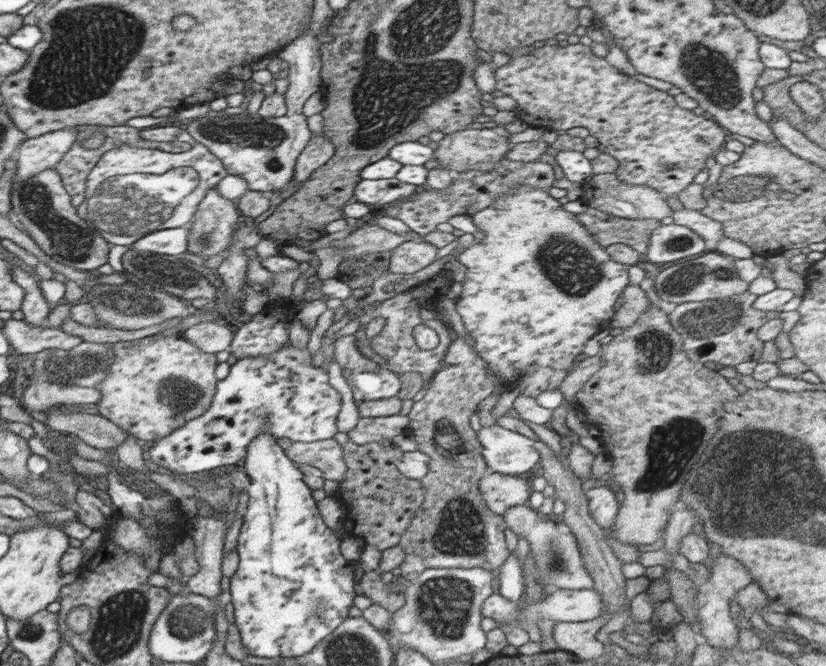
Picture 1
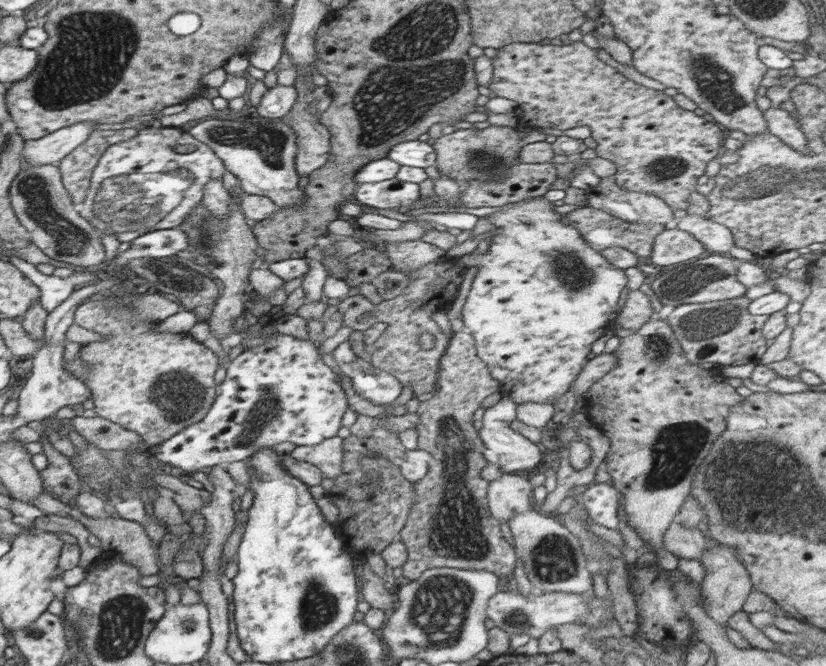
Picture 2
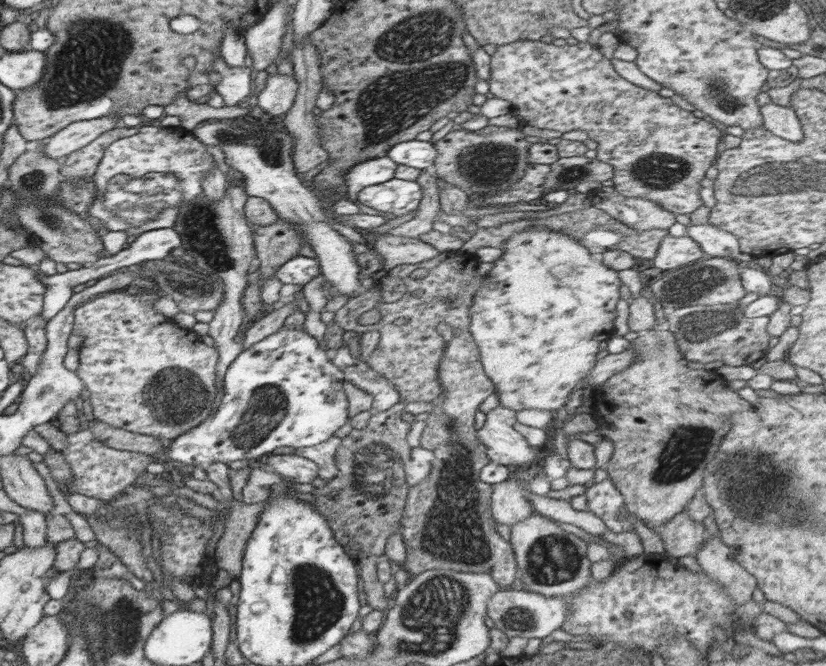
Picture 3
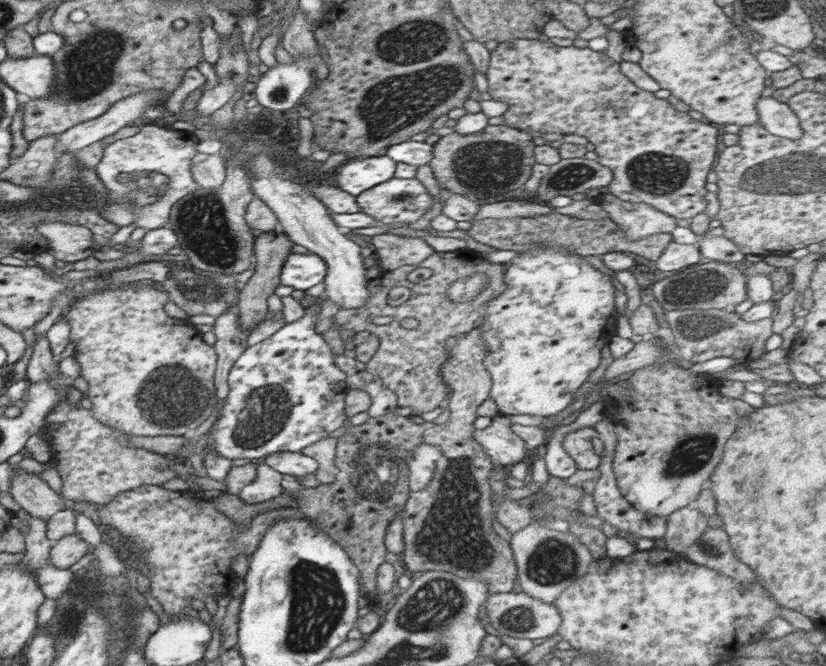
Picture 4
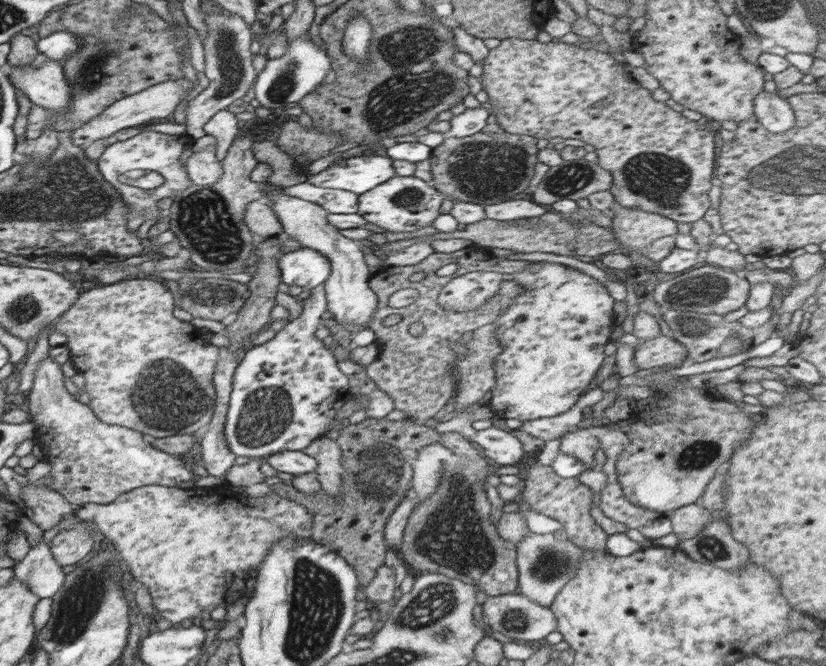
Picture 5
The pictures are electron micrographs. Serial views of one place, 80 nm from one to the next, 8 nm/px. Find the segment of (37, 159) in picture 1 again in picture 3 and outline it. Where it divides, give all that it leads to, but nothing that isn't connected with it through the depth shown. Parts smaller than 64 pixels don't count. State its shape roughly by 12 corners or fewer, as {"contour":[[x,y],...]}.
{"contour":[[116,113],[73,122],[47,138],[45,153],[68,156],[123,125]]}

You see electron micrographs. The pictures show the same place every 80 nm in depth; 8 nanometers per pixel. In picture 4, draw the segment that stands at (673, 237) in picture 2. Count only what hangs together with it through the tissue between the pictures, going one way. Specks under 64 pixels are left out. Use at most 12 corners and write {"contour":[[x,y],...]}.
{"contour":[[673,241],[654,262],[675,273],[702,263],[696,244]]}

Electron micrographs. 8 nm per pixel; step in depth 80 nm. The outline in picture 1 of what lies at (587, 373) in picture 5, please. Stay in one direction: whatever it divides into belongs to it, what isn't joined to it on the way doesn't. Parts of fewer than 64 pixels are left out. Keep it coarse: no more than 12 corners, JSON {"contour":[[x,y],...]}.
{"contour":[[527,184],[472,215],[455,306],[506,388],[560,387],[630,285]]}

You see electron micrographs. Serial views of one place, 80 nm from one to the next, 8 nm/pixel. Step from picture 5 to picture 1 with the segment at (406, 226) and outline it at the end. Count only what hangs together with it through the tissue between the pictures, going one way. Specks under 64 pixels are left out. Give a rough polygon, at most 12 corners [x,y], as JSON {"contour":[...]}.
{"contour":[[396,177],[362,179],[353,192],[376,208],[407,200],[418,187]]}

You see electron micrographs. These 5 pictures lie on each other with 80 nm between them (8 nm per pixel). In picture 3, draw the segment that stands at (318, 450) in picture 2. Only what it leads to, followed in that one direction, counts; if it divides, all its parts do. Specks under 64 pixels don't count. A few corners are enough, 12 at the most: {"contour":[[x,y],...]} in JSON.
{"contour":[[333,436],[295,453],[319,466],[319,477],[338,474],[336,454],[341,438]]}

